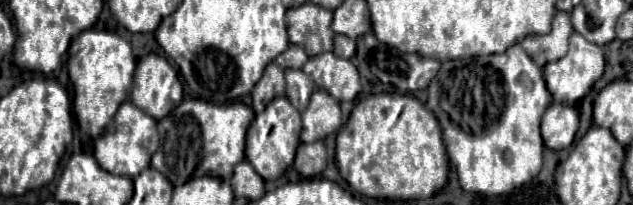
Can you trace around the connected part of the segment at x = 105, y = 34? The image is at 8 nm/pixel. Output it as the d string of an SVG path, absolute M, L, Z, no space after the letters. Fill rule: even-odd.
M90 28L72 39L68 49L68 75L74 85L74 113L82 133L98 139L98 135L114 125L118 107L128 99L134 69L136 59L130 43L114 32Z

